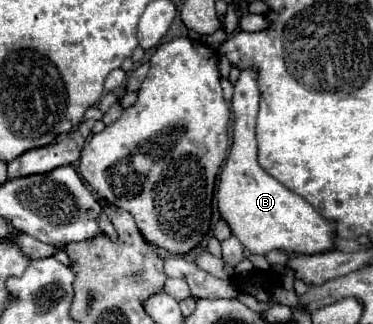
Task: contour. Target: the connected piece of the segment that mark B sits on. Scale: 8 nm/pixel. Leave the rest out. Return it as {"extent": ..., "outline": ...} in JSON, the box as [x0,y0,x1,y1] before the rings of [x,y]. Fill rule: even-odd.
{"extent":[217,69,337,255],"outline":[[[245,69],[235,83],[231,101],[233,111],[233,145],[223,165],[217,189],[217,205],[223,219],[229,223],[233,235],[251,253],[265,255],[273,249],[297,255],[315,255],[335,249],[337,221],[325,219],[313,205],[303,197],[283,187],[277,179],[265,173],[257,163],[257,141],[255,141],[255,119],[259,113],[259,89],[255,73]]]}

